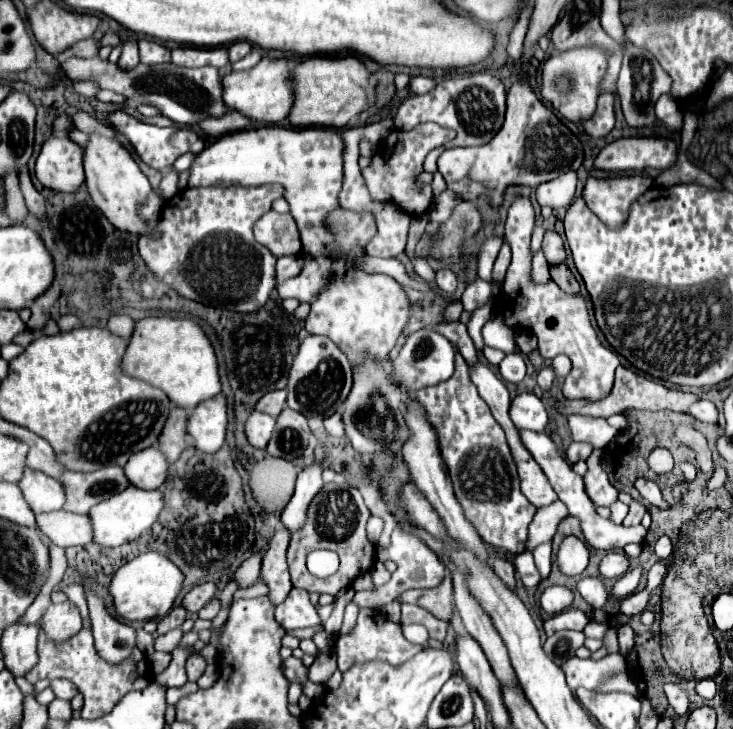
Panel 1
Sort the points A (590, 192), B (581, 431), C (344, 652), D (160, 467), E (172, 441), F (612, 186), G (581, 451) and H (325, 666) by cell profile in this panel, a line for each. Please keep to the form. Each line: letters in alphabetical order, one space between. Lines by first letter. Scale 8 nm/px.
A F
B
C
D
E
G
H

